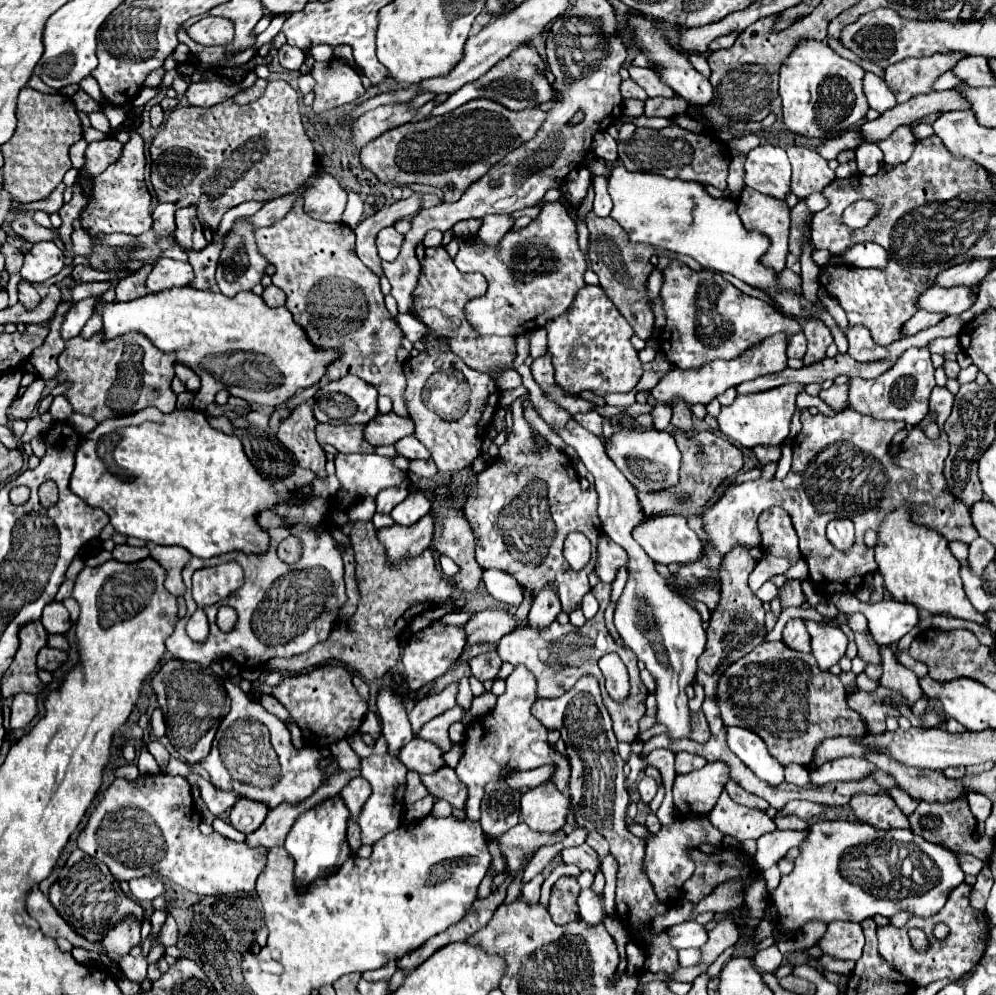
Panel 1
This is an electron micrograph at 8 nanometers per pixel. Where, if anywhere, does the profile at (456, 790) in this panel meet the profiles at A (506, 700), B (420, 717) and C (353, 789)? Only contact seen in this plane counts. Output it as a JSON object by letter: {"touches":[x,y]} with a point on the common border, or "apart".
{"A":{"touches":[463,785]},"B":"apart","C":"apart"}

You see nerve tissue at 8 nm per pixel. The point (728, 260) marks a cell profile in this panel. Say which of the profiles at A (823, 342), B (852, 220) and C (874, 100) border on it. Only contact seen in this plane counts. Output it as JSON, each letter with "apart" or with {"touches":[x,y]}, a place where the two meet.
{"A":{"touches":[806,319]},"B":"apart","C":"apart"}

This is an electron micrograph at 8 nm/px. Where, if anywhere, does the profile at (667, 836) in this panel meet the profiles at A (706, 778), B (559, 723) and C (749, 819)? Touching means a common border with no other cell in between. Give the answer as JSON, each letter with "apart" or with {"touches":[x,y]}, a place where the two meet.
{"A":{"touches":[695,813]},"B":{"touches":[649,879]},"C":{"touches":[713,826]}}

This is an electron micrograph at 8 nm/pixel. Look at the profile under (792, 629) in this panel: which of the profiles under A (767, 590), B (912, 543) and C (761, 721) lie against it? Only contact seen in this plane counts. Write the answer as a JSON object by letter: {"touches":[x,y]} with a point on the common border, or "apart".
{"A":"apart","B":"apart","C":{"touches":[794,648]}}

